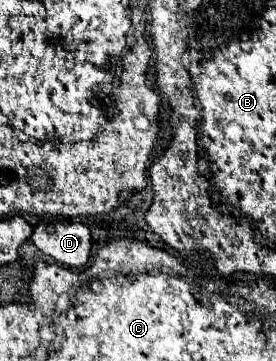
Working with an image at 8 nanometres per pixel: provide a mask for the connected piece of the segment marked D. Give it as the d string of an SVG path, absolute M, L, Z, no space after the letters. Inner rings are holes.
M40 222L34 228L32 242L62 266L82 266L90 260L90 230L80 222Z

